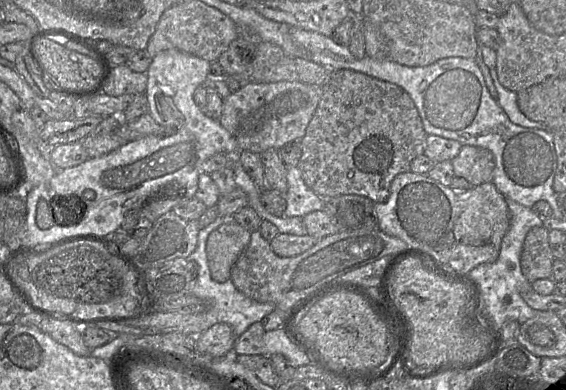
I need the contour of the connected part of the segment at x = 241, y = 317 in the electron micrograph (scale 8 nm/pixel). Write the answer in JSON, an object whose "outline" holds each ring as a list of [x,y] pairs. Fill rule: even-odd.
{"outline":[[[218,216],[215,221],[201,228],[198,234],[196,249],[187,257],[189,260],[195,261],[198,265],[197,278],[190,293],[203,301],[210,302],[211,309],[201,312],[201,314],[190,316],[186,320],[186,325],[183,327],[183,332],[181,332],[182,334],[197,336],[217,323],[225,323],[231,327],[235,337],[239,337],[251,324],[260,322],[276,308],[274,303],[260,303],[248,298],[236,289],[230,278],[223,283],[216,282],[211,278],[206,255],[207,238],[213,230],[225,223],[227,219],[227,217]]]}

